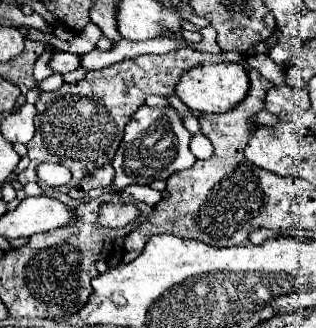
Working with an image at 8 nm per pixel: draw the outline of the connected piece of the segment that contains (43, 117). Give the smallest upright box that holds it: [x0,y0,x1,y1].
[17,48,243,192]

